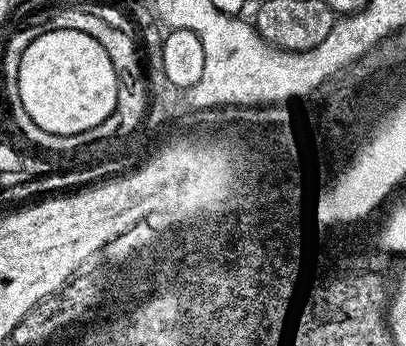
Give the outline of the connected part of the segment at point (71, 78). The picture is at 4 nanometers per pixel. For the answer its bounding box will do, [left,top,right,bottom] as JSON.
[18,29,118,135]

